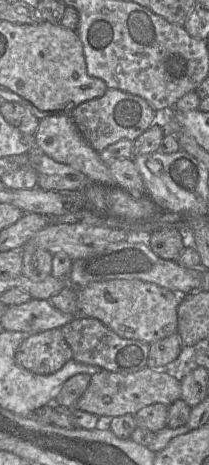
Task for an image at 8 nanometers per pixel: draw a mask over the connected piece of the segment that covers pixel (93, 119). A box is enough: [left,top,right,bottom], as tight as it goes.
[70,88,161,152]

